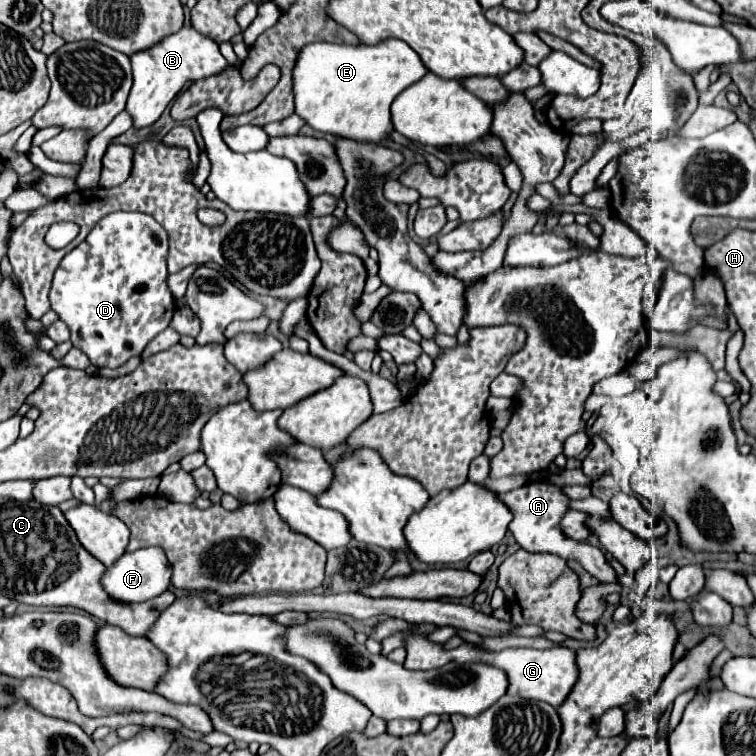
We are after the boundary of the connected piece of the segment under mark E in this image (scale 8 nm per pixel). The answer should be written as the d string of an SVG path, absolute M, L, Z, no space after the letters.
M387 39L379 45L335 45L335 43L311 43L301 49L297 67L293 71L293 93L295 93L295 113L315 131L337 135L353 141L381 143L393 131L393 121L389 107L393 99L427 75L427 67L419 55L399 39Z

